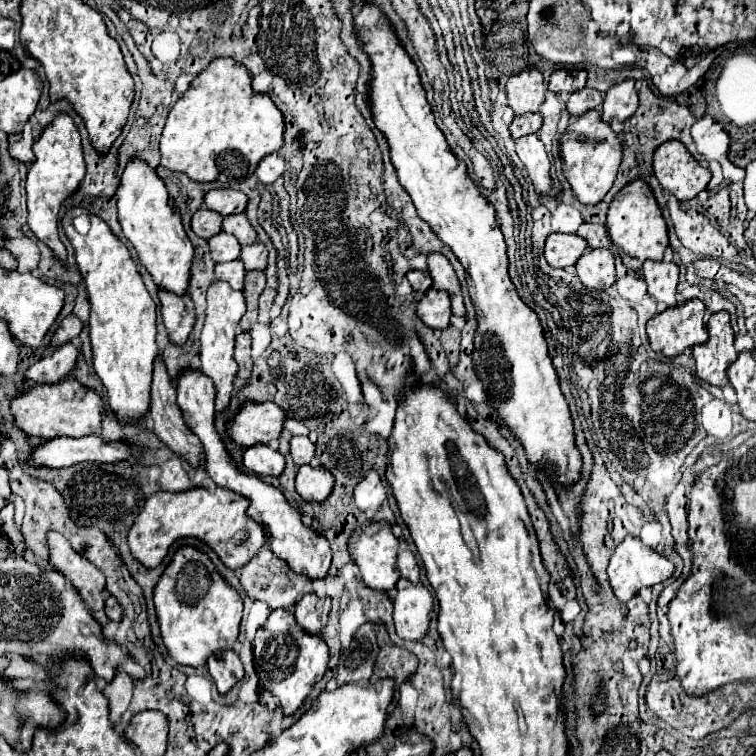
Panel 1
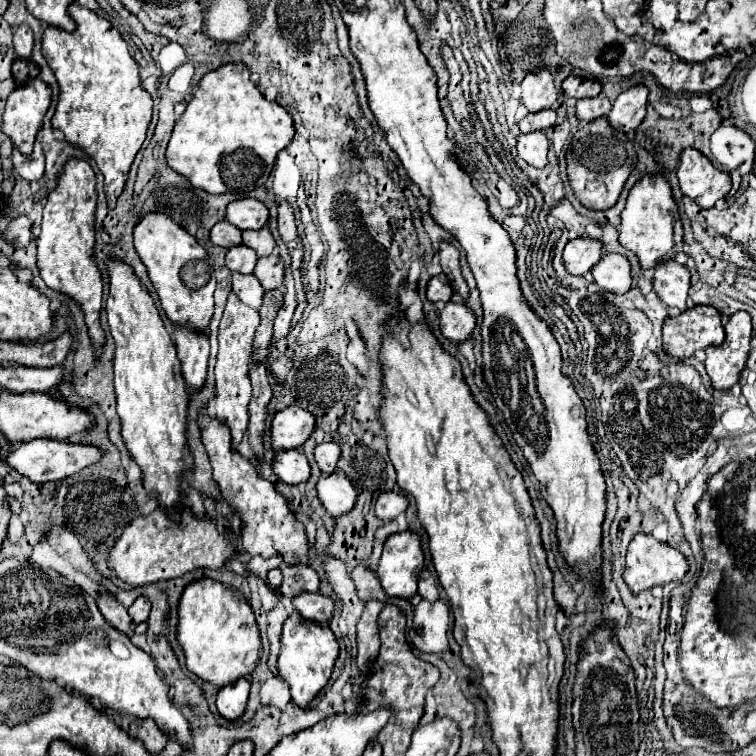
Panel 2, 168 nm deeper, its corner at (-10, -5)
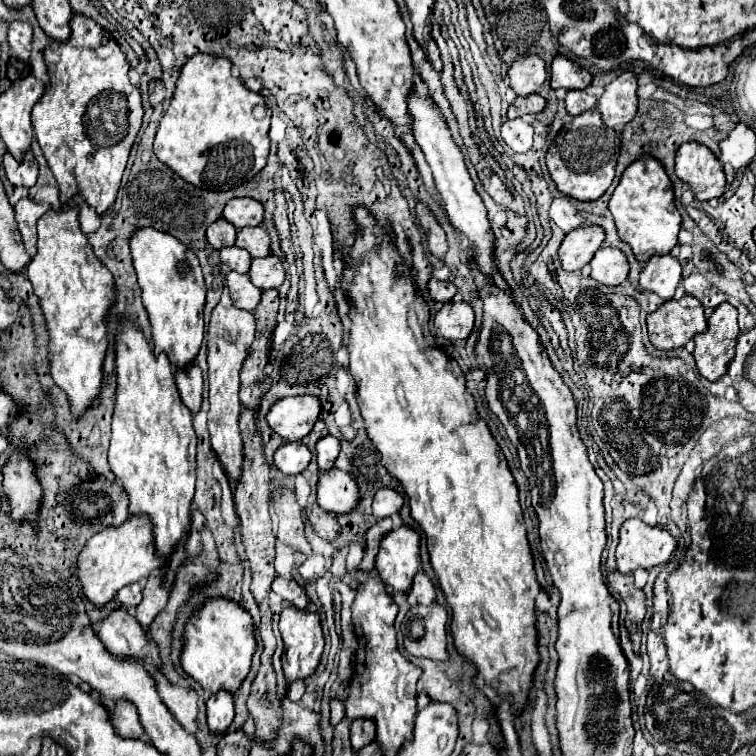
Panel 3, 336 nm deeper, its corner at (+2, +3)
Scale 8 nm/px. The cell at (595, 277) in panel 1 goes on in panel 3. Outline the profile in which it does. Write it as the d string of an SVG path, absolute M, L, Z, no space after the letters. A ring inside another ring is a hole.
M600 248L596 250L592 262L592 278L606 286L618 286L628 276L628 262L626 256L618 248Z

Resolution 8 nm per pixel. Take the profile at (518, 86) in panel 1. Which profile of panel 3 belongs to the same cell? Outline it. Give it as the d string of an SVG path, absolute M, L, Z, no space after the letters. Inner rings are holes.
M520 56L508 68L508 78L516 96L536 94L546 80L546 64L540 56Z

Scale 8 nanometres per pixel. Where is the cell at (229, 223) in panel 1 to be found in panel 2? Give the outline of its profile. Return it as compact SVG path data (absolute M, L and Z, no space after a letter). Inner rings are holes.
M264 226L256 232L242 232L242 244L248 248L254 248L258 256L270 256L276 248L276 242L274 242L268 226Z

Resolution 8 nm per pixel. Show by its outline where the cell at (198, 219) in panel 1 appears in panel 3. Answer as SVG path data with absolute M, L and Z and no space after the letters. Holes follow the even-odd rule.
M220 218L220 220L216 220L214 224L208 226L206 238L208 238L210 246L216 248L216 250L220 250L220 248L224 248L224 246L234 246L236 228L234 228L230 222L226 222L224 218Z

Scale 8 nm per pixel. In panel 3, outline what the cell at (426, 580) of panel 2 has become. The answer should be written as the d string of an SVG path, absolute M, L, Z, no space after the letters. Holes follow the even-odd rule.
M418 572L418 574L414 576L412 594L416 596L416 602L418 602L418 604L430 604L430 602L434 602L436 590L434 590L434 584L430 582L430 578L428 578L424 572Z

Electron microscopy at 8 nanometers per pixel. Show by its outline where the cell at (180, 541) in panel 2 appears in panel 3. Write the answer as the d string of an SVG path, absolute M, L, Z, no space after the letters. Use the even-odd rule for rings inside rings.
M132 516L120 526L106 526L86 542L78 558L78 578L84 586L84 594L96 606L104 606L116 596L120 588L138 582L142 576L150 576L150 572L162 568L164 564L166 560L158 558L154 548L152 520L148 516Z

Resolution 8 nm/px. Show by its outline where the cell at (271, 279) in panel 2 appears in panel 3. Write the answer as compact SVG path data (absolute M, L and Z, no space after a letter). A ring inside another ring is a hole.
M270 254L266 258L252 258L248 276L250 276L252 284L258 286L260 290L278 288L284 282L284 266L282 266L280 258L274 254Z

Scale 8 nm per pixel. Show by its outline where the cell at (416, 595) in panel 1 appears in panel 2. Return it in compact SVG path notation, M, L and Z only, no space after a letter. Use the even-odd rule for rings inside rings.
M422 600L414 610L410 640L420 652L440 654L448 650L448 624L450 612L442 600L438 600L436 604L428 604L428 600Z

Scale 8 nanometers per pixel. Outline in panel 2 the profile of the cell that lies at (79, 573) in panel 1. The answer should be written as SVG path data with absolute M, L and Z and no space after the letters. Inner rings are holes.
M102 592L100 598L98 598L98 608L104 616L104 620L116 628L118 632L126 634L126 636L134 636L134 628L132 628L132 618L128 616L126 608L116 602L116 598L110 594L110 592Z

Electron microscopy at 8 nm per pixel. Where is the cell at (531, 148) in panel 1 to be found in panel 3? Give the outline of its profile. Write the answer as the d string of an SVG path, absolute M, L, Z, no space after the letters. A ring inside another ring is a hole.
M524 118L506 120L502 124L502 140L514 152L528 152L532 148L532 124Z

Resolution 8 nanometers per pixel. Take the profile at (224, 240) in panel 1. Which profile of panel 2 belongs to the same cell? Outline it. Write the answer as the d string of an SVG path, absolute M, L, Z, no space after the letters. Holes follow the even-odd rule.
M234 246L226 252L226 266L232 272L240 272L240 274L252 274L254 266L256 266L256 252L252 252L252 248L248 246Z

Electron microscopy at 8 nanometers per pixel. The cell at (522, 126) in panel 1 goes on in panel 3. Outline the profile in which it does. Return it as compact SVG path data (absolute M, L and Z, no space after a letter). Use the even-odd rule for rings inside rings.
M532 94L526 98L516 98L514 104L508 108L508 118L520 118L520 116L534 116L544 110L544 98L540 94Z

